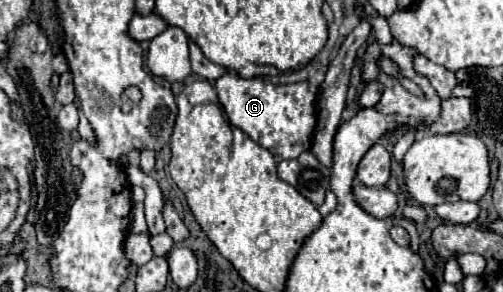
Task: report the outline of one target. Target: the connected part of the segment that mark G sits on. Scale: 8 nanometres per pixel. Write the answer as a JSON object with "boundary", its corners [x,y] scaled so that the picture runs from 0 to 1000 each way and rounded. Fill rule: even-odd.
{"boundary":[[[451,240],[427,274],[427,308],[435,349],[455,404],[455,418],[495,459],[499,479],[531,507],[551,541],[590,541],[598,521],[614,514],[618,459],[626,445],[626,342],[630,295],[618,281],[590,288],[527,288],[515,267],[487,274],[463,240]]]}

